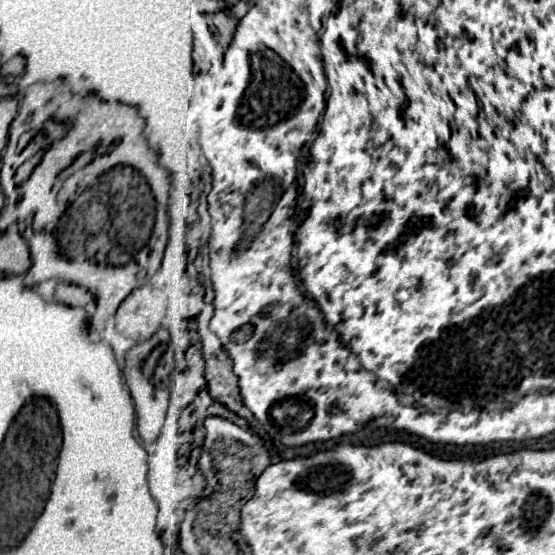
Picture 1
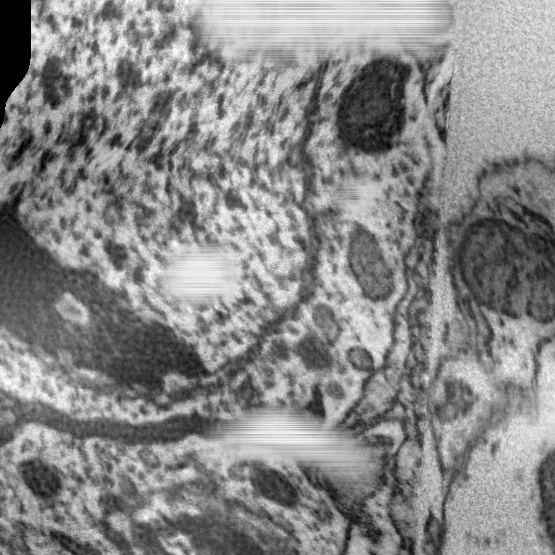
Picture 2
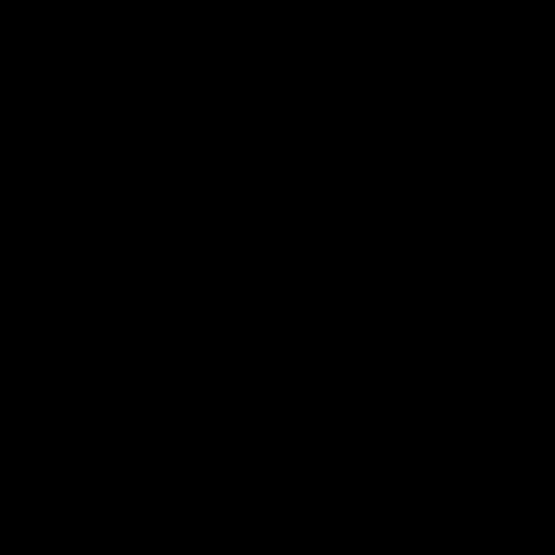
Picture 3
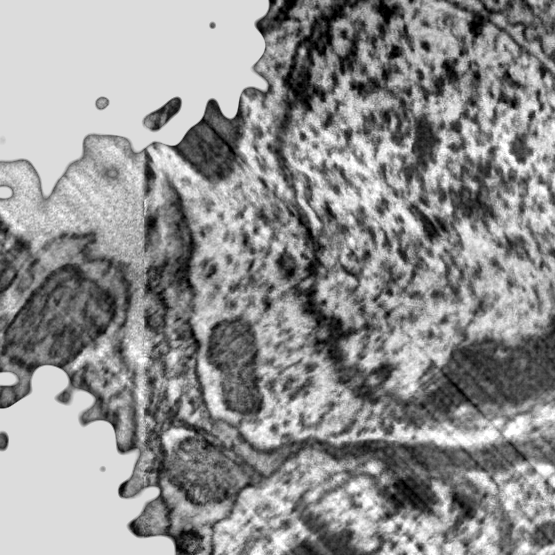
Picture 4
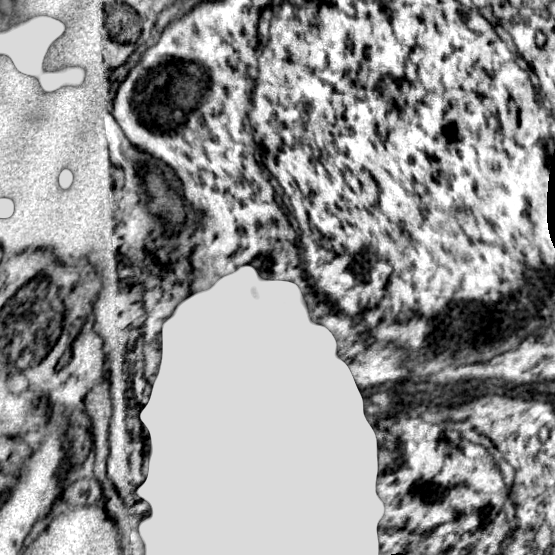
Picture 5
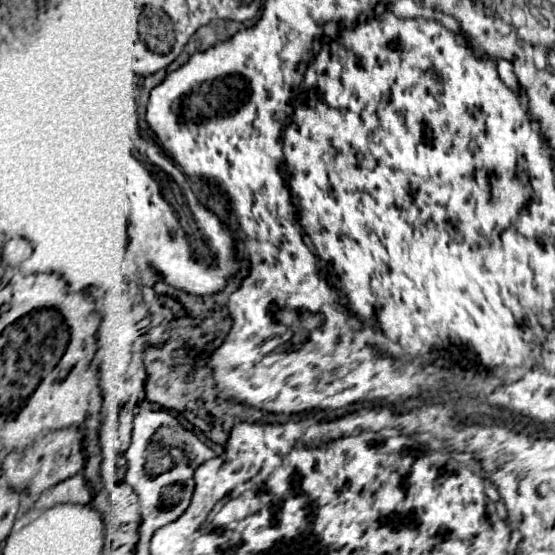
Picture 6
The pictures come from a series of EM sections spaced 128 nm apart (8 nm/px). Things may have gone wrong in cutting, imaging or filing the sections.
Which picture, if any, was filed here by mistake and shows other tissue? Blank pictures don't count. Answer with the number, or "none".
none

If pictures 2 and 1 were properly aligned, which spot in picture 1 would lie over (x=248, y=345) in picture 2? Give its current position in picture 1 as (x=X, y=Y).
(x=360, y=344)

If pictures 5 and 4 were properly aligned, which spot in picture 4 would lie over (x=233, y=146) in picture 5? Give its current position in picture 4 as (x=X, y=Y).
(x=270, y=182)

